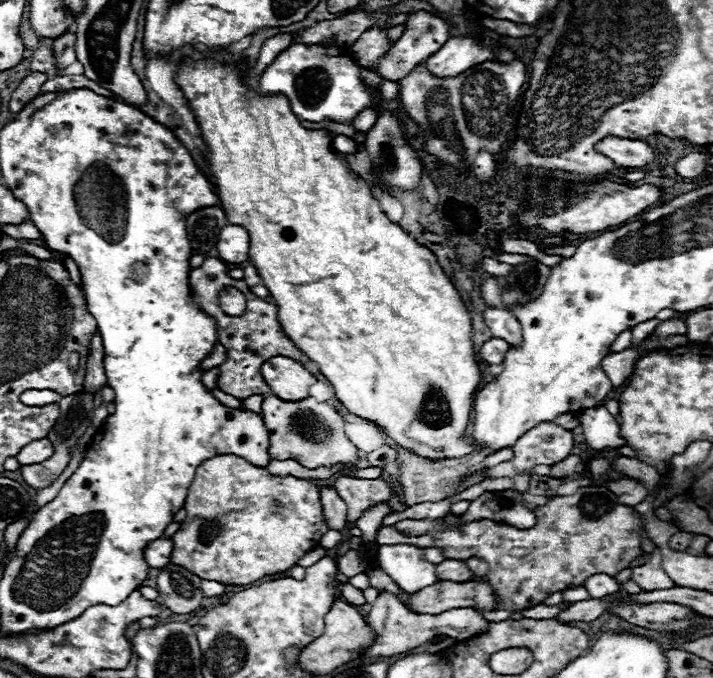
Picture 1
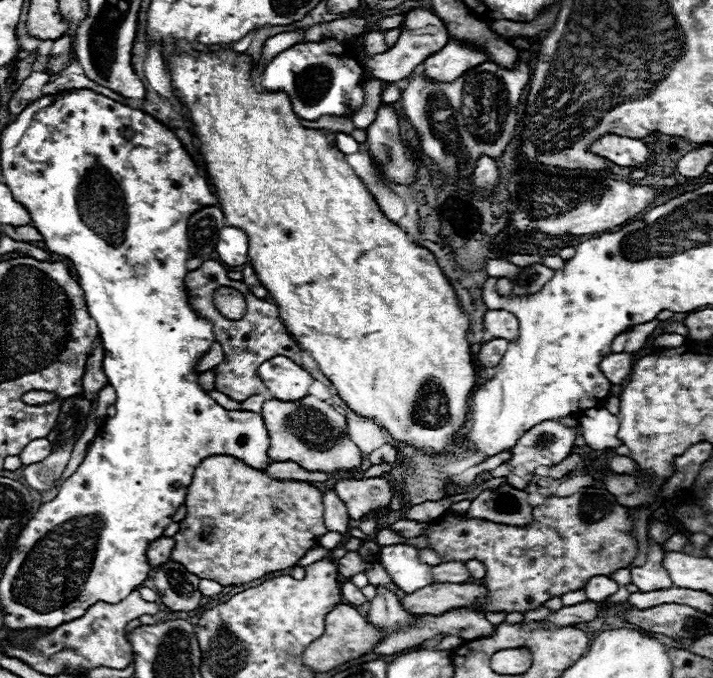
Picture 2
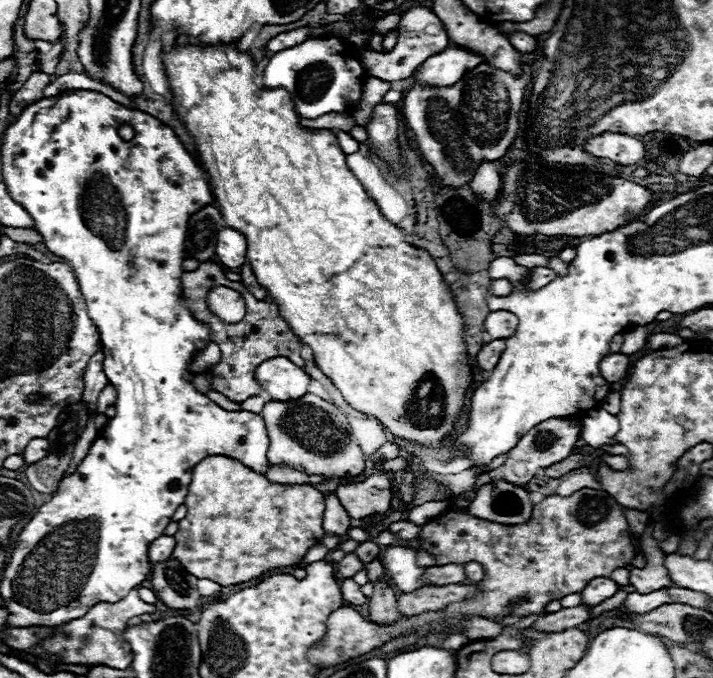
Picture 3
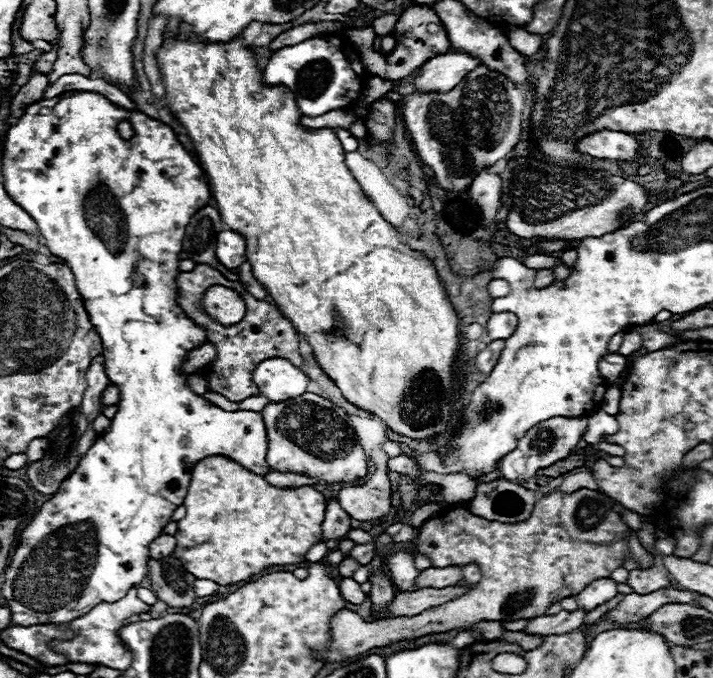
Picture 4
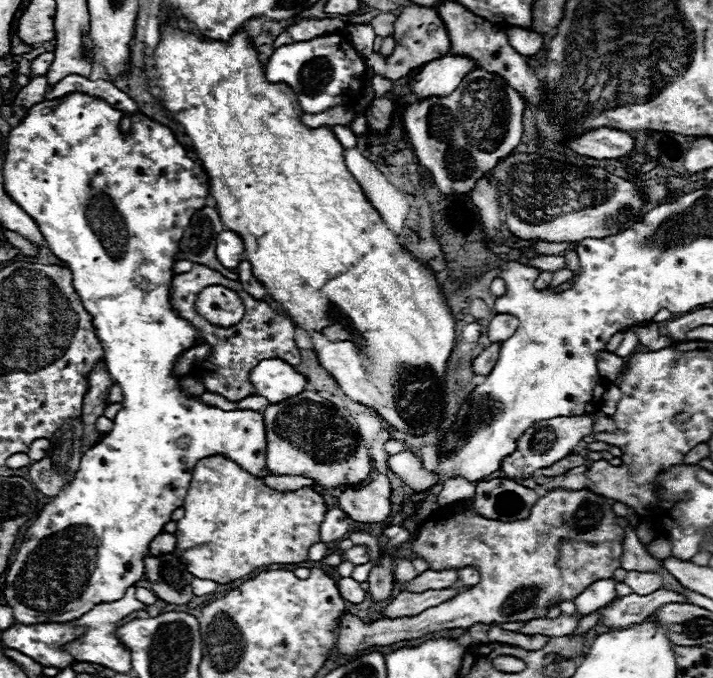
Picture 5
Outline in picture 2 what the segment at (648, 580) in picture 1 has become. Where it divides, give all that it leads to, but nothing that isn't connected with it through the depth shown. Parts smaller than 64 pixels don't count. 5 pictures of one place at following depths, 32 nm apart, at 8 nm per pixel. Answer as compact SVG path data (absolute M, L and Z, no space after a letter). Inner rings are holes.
M650 540L650 550L646 556L646 564L640 568L632 568L632 582L640 588L640 592L652 592L662 588L672 588L672 580L668 572L662 568L662 548Z

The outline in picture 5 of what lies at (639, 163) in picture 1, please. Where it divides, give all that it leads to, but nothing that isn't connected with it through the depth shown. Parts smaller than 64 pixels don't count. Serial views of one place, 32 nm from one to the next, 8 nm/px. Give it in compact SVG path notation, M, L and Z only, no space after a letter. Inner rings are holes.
M596 128L580 138L574 138L570 142L570 148L578 154L596 158L596 160L618 160L624 158L634 150L634 138L628 132L612 130L612 128Z

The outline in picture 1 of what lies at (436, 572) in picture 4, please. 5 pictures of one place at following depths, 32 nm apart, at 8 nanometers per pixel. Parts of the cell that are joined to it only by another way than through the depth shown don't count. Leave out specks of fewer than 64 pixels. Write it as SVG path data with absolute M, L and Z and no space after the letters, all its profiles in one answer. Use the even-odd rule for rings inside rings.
M444 560L436 566L438 580L452 580L452 582L468 582L474 578L472 570L466 566L464 560Z

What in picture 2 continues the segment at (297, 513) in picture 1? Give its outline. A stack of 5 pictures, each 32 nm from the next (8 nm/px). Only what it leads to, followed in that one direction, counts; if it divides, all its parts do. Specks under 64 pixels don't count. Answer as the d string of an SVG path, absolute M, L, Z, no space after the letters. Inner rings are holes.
M224 454L210 456L196 466L184 506L188 514L180 522L180 530L174 534L174 550L170 558L198 578L214 580L222 586L248 584L264 574L296 566L310 548L318 546L318 538L328 532L322 518L322 492L318 488L310 482L274 480L264 470L256 470L240 458Z

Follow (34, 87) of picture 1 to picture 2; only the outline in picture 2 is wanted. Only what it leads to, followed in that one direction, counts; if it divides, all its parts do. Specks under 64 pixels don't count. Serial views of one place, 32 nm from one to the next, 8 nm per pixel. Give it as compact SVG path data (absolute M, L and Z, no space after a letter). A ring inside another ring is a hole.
M32 72L22 86L12 94L12 100L8 104L12 114L20 114L30 102L34 102L36 98L42 96L42 86L50 80L50 76L46 72Z

